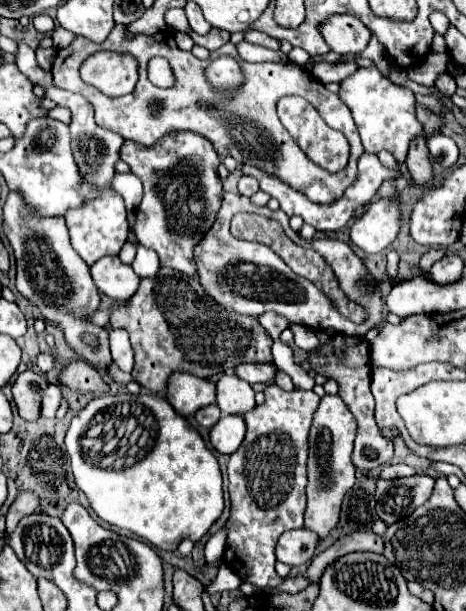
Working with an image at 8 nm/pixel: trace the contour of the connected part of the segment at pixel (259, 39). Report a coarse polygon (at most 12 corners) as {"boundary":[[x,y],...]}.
{"boundary":[[246,31],[246,41],[268,49],[280,43],[262,31]]}

